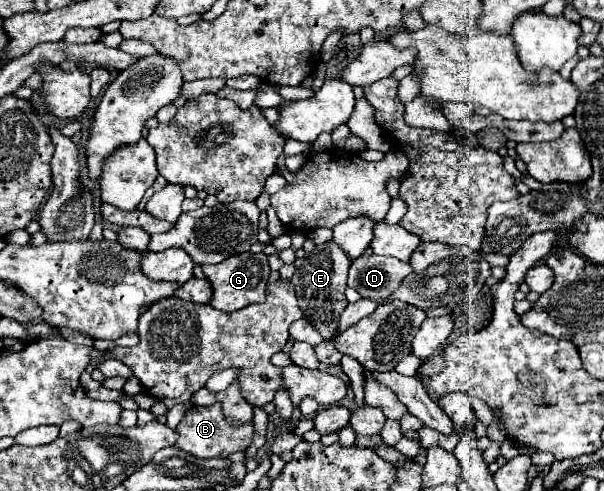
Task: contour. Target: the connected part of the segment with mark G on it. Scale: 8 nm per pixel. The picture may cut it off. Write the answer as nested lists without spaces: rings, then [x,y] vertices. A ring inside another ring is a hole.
[[[239,253],[235,257],[229,257],[227,261],[219,265],[203,265],[203,271],[213,287],[213,299],[211,307],[233,313],[239,311],[251,303],[263,303],[265,301],[265,277],[269,273],[267,267],[267,255],[265,253]]]

